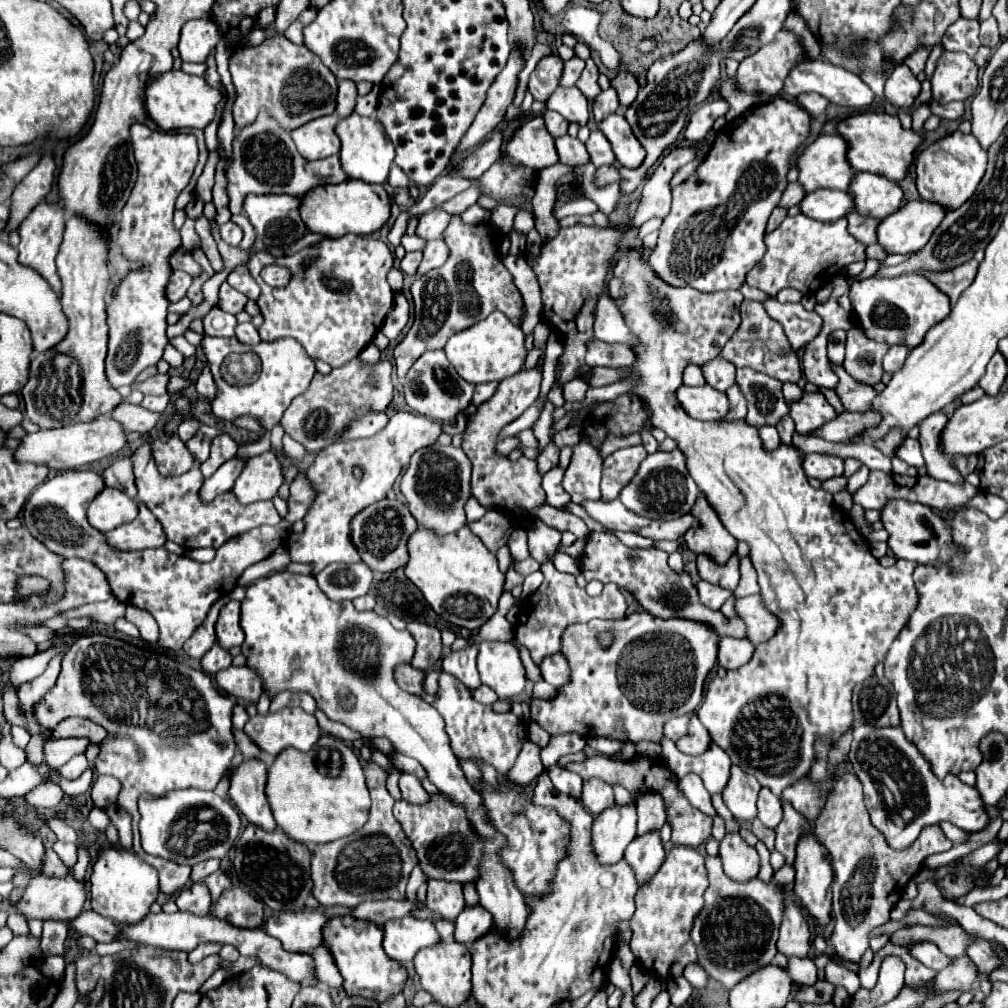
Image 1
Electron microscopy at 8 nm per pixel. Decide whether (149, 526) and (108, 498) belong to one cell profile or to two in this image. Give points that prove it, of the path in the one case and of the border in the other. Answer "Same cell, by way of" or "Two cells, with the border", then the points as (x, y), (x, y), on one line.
Two cells, with the border (102, 532), (116, 529), (119, 525), (134, 521), (138, 515), (136, 500)

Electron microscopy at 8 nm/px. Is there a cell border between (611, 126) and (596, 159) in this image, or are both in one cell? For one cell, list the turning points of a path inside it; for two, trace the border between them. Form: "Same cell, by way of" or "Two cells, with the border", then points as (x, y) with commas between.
Two cells, with the border (599, 128), (603, 132), (603, 135), (607, 137), (609, 143), (611, 144), (613, 153), (616, 157), (616, 163)

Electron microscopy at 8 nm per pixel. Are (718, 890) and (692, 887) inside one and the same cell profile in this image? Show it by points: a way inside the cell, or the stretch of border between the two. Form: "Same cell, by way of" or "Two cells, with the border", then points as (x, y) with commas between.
Two cells, with the border (698, 964), (698, 949), (693, 941), (691, 931), (700, 910), (703, 910), (705, 906), (704, 894), (710, 885), (704, 858)

